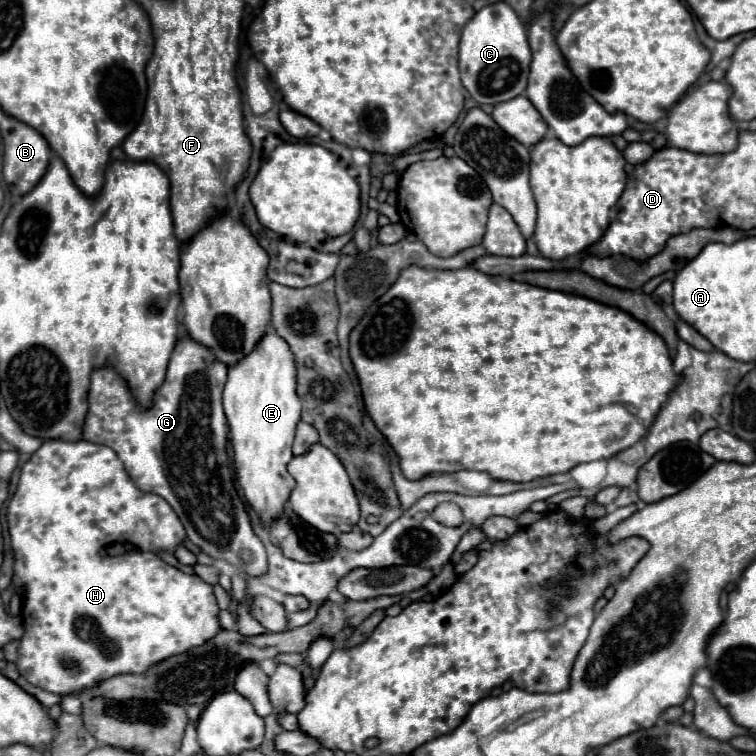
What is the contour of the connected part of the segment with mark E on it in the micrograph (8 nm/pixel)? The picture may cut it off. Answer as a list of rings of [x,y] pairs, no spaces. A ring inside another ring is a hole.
[[[269,326],[263,338],[255,344],[255,350],[247,356],[243,356],[239,362],[235,362],[229,368],[229,380],[223,390],[223,406],[229,420],[231,430],[231,446],[233,446],[233,458],[237,468],[237,484],[243,488],[245,498],[253,506],[253,510],[259,514],[263,524],[269,524],[273,518],[281,516],[291,490],[295,488],[295,480],[287,472],[287,464],[291,462],[291,444],[295,436],[295,426],[301,418],[301,400],[297,396],[297,366],[295,356],[291,354],[291,348],[279,334],[275,334],[275,328]]]

